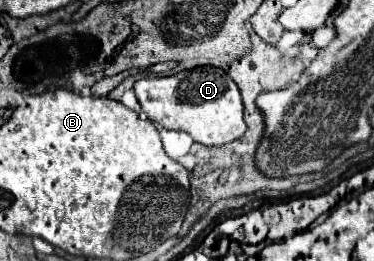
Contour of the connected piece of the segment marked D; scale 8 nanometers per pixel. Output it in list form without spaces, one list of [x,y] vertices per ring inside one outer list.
[[[195,67],[171,77],[139,79],[135,93],[143,115],[165,129],[185,131],[197,143],[225,145],[239,139],[245,133],[243,101],[239,87],[231,77],[217,67]]]

